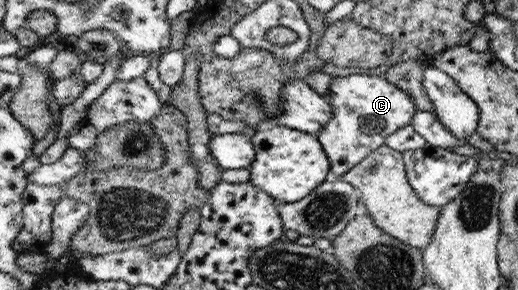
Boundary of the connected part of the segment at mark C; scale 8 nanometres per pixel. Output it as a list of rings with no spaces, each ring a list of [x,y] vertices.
[[[382,75],[332,77],[330,96],[325,98],[332,105],[332,118],[317,133],[316,138],[331,159],[333,178],[341,178],[376,149],[387,144],[387,138],[398,129],[411,124],[418,111],[416,102],[412,101],[410,95]]]

